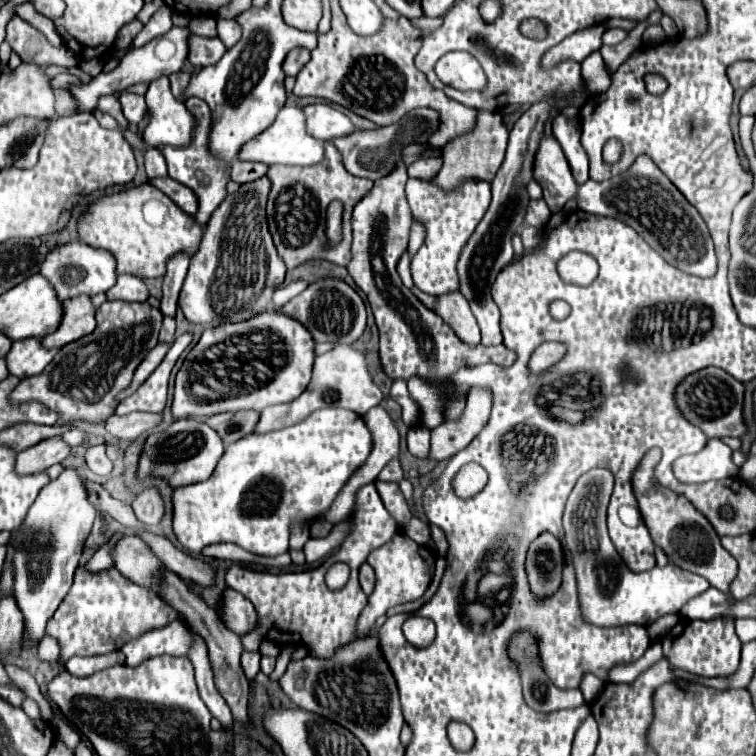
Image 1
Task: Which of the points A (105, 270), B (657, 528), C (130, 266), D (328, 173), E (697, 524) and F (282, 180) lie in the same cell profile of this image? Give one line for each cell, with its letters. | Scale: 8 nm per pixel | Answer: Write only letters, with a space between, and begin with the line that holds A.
A
B E
C
D F

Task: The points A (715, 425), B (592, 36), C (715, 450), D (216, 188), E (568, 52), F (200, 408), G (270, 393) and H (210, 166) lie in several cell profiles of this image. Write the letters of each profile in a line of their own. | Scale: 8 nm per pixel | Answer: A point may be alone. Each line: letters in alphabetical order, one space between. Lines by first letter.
A
B E
C
D H
F G

